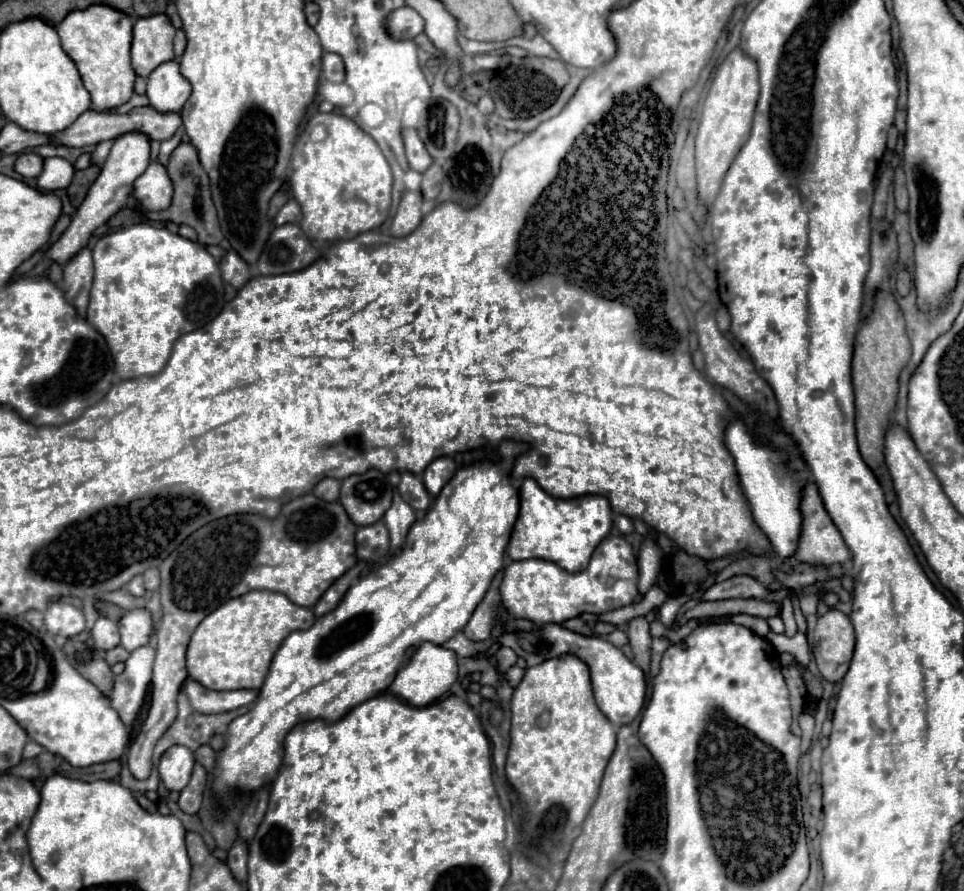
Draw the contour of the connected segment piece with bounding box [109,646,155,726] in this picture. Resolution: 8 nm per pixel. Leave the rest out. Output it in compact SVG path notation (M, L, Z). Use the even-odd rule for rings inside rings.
M141 646L131 652L129 660L125 662L125 670L113 678L113 690L109 694L109 700L125 726L131 726L143 704L147 686L151 682L153 660L155 650L151 646Z

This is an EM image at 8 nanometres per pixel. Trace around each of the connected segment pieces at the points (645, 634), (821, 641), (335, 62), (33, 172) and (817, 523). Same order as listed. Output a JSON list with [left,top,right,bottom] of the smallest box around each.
[[629,616,651,670],[813,608,855,682],[321,52,345,82],[15,152,43,178],[787,484,849,566]]

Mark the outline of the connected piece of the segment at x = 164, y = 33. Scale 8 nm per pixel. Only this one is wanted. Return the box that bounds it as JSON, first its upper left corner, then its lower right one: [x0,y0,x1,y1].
[131,14,175,78]

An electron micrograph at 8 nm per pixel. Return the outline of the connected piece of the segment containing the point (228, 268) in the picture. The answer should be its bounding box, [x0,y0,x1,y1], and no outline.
[219,250,251,290]

